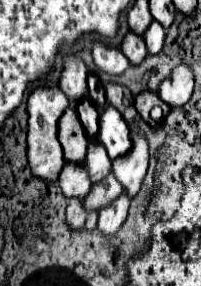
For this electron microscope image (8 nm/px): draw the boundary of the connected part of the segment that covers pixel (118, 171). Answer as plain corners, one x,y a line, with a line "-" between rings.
131,133
131,137
133,137
131,155
127,155
127,159
117,159
113,163
113,175
123,185
123,191
129,199
133,199
139,193
149,163
147,141
137,133

